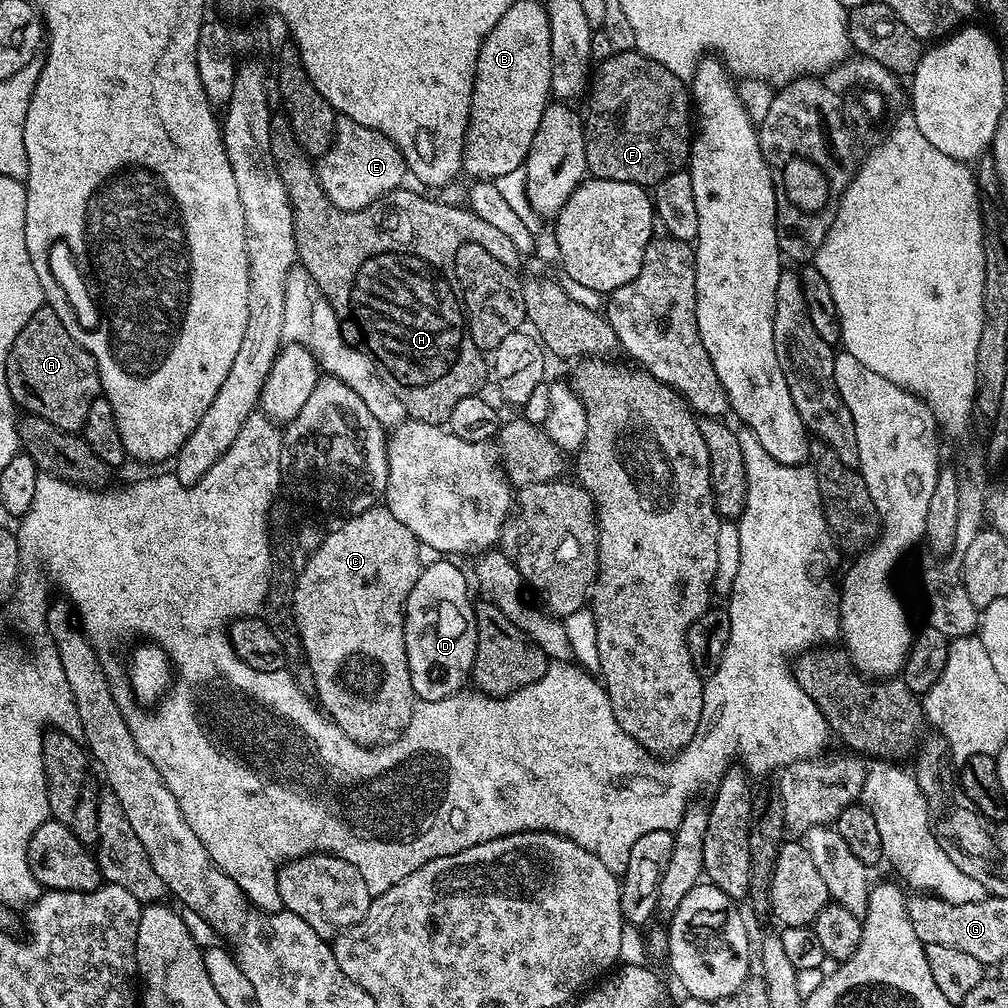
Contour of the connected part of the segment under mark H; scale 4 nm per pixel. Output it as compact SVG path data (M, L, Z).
M283 114L273 115L272 125L270 126L270 150L274 158L274 166L278 170L278 178L282 178L282 182L286 186L286 194L292 207L292 222L294 224L296 254L299 263L303 264L306 271L309 272L312 283L318 289L319 295L323 299L329 300L330 294L332 296L340 294L340 302L344 302L348 298L348 294L346 294L348 286L350 286L352 278L356 278L356 306L350 310L350 319L344 320L342 324L345 341L351 342L376 363L376 373L382 378L382 382L386 382L386 386L390 386L390 390L394 390L394 394L402 402L405 413L411 419L421 420L427 424L443 425L450 418L453 406L462 398L477 395L481 391L480 387L484 384L484 375L489 375L490 372L489 365L486 363L485 353L478 346L474 346L472 335L468 333L462 300L458 295L457 285L454 283L456 278L454 274L454 258L456 257L458 246L469 243L480 245L484 250L489 251L494 258L497 258L498 262L502 262L503 265L513 270L519 269L518 266L520 261L522 261L522 255L518 248L516 248L509 235L502 233L495 226L490 226L489 222L472 212L468 206L459 208L456 204L443 204L440 200L431 200L428 196L419 196L418 193L411 192L408 186L395 188L393 192L387 192L385 196L378 198L370 206L359 208L356 212L342 211L341 208L334 206L326 198L326 194L320 185L320 180L316 176L313 161L304 153L302 146L298 146L298 142L294 138L294 130L290 126L287 116Z

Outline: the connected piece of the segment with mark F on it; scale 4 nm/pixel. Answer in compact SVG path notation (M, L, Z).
M635 50L631 52L613 51L610 58L601 60L595 65L590 77L590 87L586 92L587 100L588 113L585 111L582 116L584 122L584 141L586 142L586 162L588 163L589 173L595 179L655 186L661 184L670 174L681 171L687 165L694 139L694 104L690 99L689 85L685 81L679 80L670 70L666 70L666 66L654 62L649 56L644 56Z

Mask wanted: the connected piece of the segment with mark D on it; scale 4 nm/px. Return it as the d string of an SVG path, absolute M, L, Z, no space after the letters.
M442 558L438 562L427 565L421 571L418 582L414 582L414 590L410 590L410 594L404 603L404 649L406 650L406 662L410 670L410 682L412 683L412 695L417 701L441 700L447 696L455 696L469 683L472 663L474 662L474 654L476 653L476 609L474 600L468 597L468 584L470 588L470 580L460 573L460 568L456 564L451 564L451 559Z

